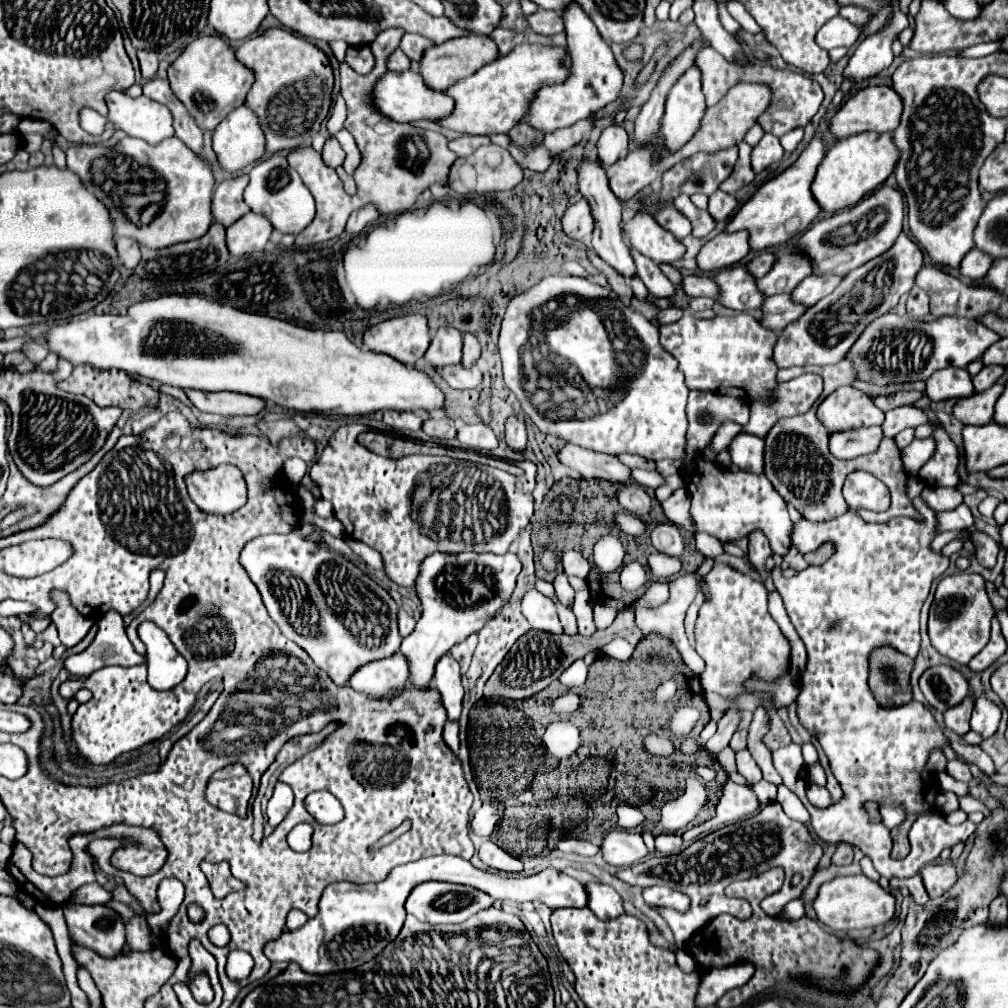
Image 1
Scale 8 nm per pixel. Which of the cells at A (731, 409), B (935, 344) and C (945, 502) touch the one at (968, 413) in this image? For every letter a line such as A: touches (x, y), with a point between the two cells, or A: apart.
A: apart
B: apart
C: apart

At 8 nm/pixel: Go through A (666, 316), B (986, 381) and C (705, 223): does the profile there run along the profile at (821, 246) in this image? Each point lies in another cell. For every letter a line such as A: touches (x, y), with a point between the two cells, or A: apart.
A: apart
B: apart
C: apart

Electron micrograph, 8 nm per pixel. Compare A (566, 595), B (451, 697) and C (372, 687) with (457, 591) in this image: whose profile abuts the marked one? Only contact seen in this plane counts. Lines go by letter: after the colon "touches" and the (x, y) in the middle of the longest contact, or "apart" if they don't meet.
A: apart
B: touches (436, 663)
C: touches (405, 661)

